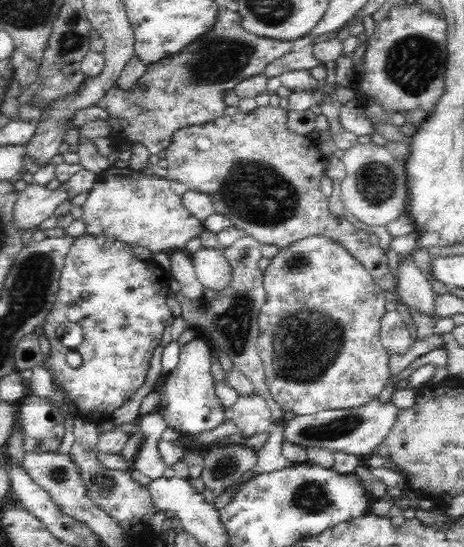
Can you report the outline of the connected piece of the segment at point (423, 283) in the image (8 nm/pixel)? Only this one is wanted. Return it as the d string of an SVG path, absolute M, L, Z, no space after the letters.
M405 258L398 263L398 295L414 313L436 321L435 295L428 279L417 270L415 258Z

